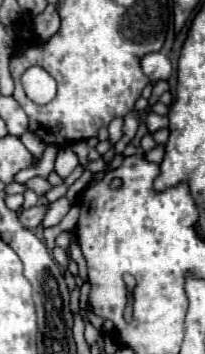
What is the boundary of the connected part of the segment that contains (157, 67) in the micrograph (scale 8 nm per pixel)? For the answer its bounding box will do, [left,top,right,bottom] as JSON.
[140,52,172,82]

